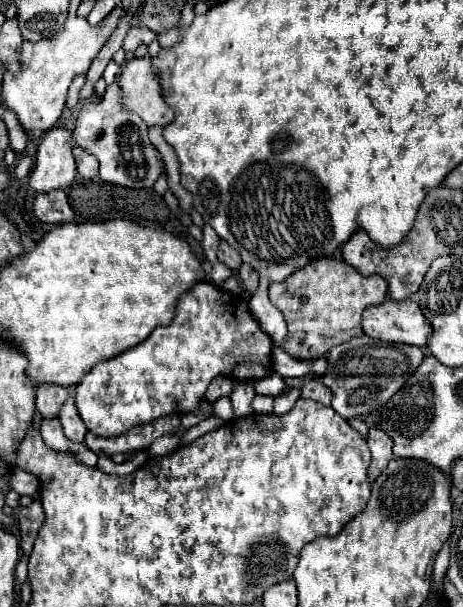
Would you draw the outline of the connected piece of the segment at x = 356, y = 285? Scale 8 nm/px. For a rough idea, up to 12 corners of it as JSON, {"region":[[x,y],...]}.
{"region":[[337,259],[269,287],[293,359],[319,359],[361,331],[387,281]]}

